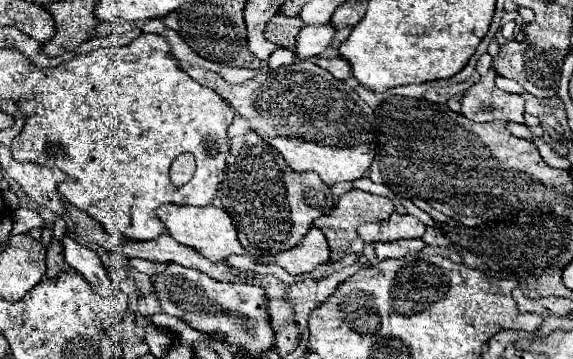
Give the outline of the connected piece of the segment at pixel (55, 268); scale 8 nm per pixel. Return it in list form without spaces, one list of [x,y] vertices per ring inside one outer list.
[[[52,239],[48,253],[46,253],[46,277],[54,279],[60,273],[70,273],[72,267],[64,261],[64,251],[62,251],[62,243],[58,239]]]

